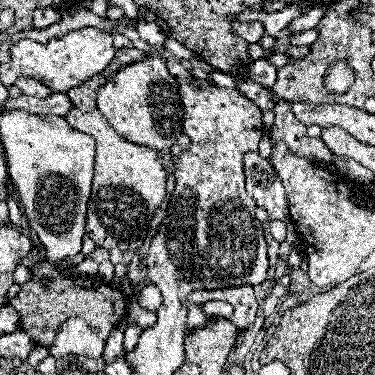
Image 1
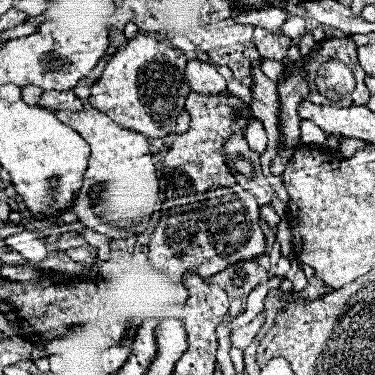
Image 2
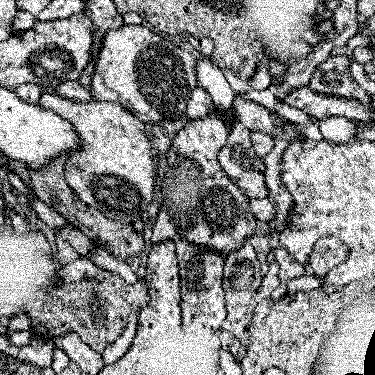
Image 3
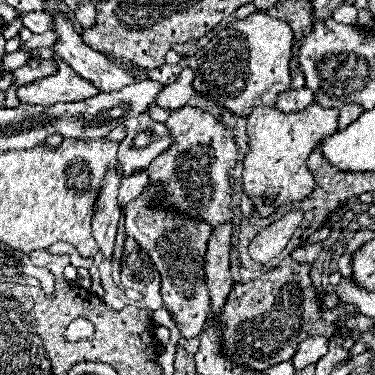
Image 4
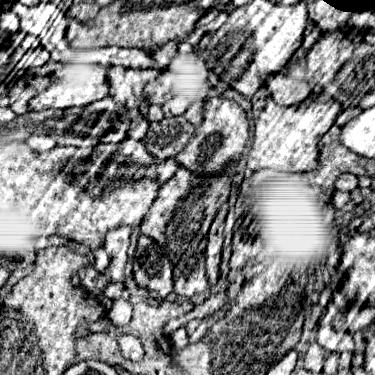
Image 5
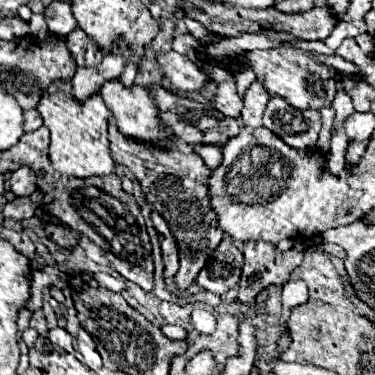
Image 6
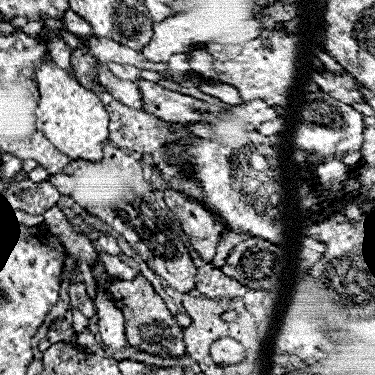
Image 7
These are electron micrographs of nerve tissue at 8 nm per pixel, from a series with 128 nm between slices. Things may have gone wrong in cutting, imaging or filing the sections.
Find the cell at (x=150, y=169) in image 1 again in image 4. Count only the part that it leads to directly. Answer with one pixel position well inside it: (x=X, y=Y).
(x=277, y=176)

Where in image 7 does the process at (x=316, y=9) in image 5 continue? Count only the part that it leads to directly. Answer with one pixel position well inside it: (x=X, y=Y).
(x=72, y=23)

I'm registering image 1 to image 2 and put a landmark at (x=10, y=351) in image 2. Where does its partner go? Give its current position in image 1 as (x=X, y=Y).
(x=7, y=347)

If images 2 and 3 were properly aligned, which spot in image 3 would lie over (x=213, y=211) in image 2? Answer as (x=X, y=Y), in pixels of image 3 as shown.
(x=219, y=212)

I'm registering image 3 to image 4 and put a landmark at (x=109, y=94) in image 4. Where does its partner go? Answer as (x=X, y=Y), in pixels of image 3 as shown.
(x=262, y=98)

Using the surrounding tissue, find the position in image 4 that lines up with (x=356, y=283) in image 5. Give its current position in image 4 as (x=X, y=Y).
(x=361, y=294)

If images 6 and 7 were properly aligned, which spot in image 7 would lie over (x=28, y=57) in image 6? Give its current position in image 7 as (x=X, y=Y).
(x=34, y=47)

